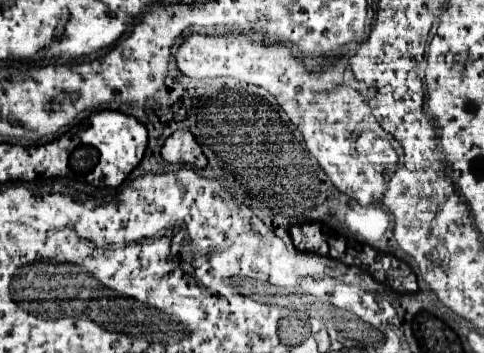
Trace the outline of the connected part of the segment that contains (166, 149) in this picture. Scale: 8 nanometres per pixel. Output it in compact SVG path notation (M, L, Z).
M174 132L162 146L162 158L170 164L190 164L194 168L204 168L208 162L190 132Z

